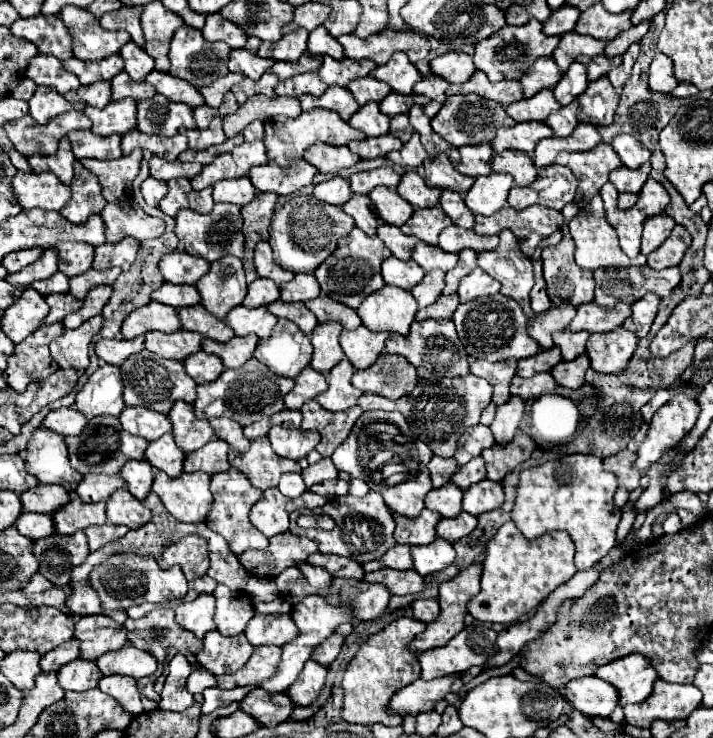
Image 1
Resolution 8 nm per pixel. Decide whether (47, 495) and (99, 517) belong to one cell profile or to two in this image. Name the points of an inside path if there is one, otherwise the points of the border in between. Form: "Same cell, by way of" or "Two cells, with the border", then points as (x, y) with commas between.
Two cells, with the border (52, 515), (54, 515), (54, 513), (57, 513), (61, 508), (66, 507), (67, 504), (70, 504), (73, 494)

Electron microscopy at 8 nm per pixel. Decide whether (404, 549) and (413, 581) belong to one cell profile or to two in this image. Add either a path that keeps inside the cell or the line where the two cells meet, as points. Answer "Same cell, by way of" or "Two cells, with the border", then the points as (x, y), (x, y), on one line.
Two cells, with the border (381, 568), (392, 568), (395, 570), (402, 571), (414, 569)

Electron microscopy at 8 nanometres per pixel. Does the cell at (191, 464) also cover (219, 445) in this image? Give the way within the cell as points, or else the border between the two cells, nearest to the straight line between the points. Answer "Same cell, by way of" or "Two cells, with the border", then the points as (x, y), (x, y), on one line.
Same cell, by way of (203, 455)

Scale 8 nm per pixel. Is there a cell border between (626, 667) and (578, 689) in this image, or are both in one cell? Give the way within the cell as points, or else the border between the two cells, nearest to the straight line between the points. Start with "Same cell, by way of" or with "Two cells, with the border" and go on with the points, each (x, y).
Two cells, with the border (595, 675), (603, 680), (607, 680), (607, 682), (610, 682), (619, 689), (620, 705)

